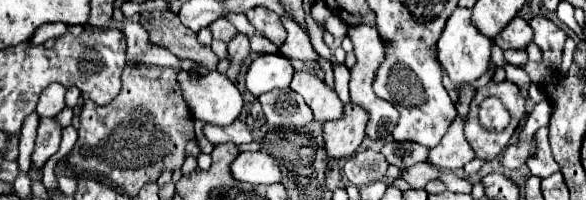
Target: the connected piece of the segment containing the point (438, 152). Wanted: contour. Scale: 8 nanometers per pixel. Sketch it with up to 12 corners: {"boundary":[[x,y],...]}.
{"boundary":[[457,116],[429,162],[441,170],[461,170],[475,158]]}

